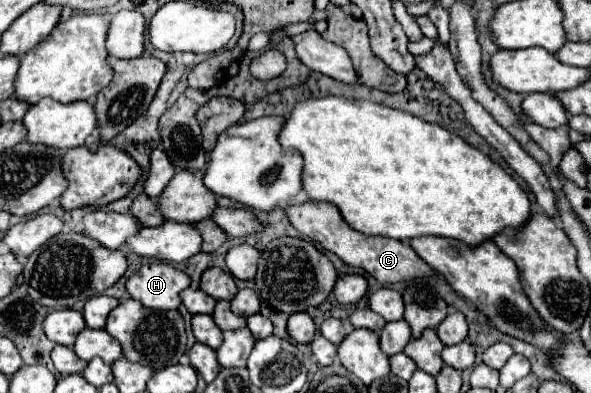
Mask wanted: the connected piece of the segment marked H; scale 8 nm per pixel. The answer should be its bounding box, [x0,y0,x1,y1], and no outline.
[126,262,190,310]

